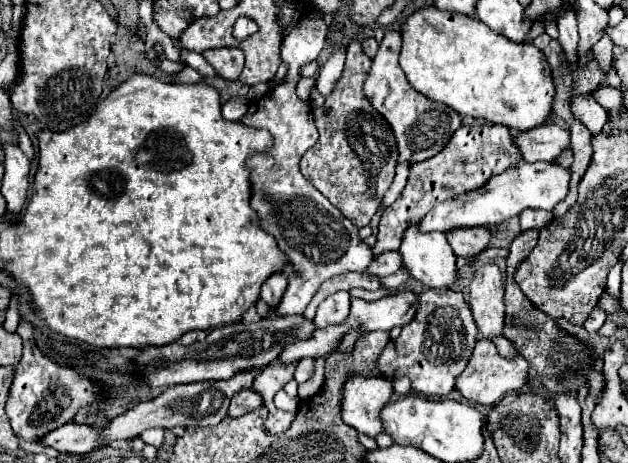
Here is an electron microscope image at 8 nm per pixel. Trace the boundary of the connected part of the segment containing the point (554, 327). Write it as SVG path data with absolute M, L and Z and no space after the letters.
M528 230L528 232L522 232L510 246L508 276L506 276L506 334L504 336L516 342L516 348L530 362L530 366L532 366L532 370L536 374L544 374L548 378L556 378L558 382L564 382L568 376L582 374L588 394L594 396L594 398L600 398L602 392L604 392L606 380L604 380L604 372L596 370L596 358L594 358L592 350L588 348L588 344L584 340L564 332L558 326L558 322L554 318L550 318L548 314L544 314L538 306L534 306L524 296L520 286L514 282L514 274L518 270L518 264L536 246L536 240L538 240L538 230Z

